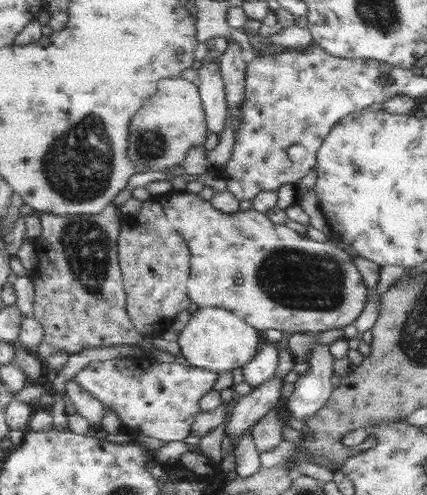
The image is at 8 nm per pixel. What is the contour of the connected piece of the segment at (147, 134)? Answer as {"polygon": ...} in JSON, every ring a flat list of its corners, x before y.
{"polygon":[[181,78,160,80,155,96,144,104,132,121,132,149,129,156,135,161,137,172,164,171,181,165,188,151,197,145,206,143,208,137,207,114,199,84]]}

